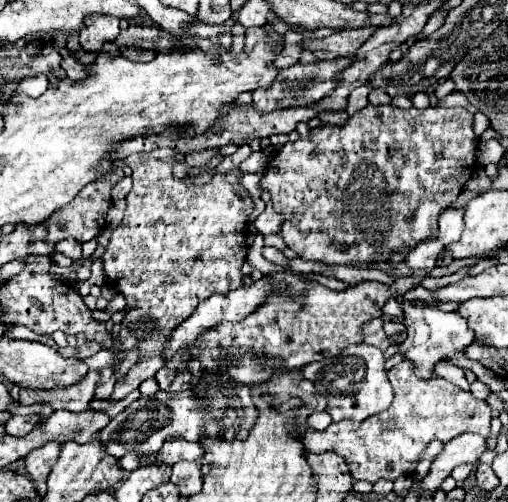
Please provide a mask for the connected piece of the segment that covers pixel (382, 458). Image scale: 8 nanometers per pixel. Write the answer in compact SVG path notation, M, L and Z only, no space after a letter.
M403 361L387 373L389 382L395 389L395 399L387 411L367 417L357 429L353 429L353 423L349 419L331 423L325 431L305 429L301 435L305 451L337 453L347 461L353 479L375 483L381 477L391 481L397 477L411 477L415 473L419 457L435 439L451 441L465 431L489 437L491 407L485 401L477 399L471 391L459 389L455 383L439 377L437 373L433 373L429 379L421 379L415 375L413 365L413 361Z

